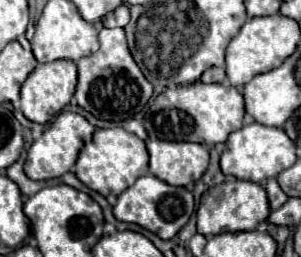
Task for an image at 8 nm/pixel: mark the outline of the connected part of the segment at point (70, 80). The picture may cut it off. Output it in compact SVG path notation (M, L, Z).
M57 59L51 63L37 65L33 73L25 79L25 85L21 85L21 111L27 119L35 123L49 123L73 97L77 85L77 67L73 61Z

